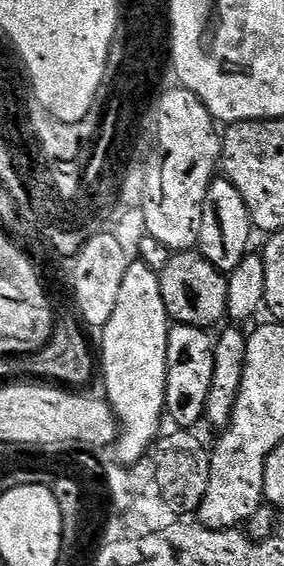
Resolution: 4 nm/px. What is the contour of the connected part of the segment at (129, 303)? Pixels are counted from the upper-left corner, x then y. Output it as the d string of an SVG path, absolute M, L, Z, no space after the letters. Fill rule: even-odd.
M135 259L130 262L127 272L125 272L125 279L122 280L121 291L118 292L117 305L110 315L107 324L102 326L101 333L103 333L103 361L101 357L101 373L103 369L103 385L107 388L105 400L112 409L115 410L115 416L121 422L121 432L117 438L117 450L119 449L118 460L124 466L132 467L143 456L152 452L153 446L156 444L157 438L160 436L159 424L162 423L163 417L165 421L165 410L167 408L167 330L169 328L169 318L167 316L167 308L165 307L165 299L161 299L161 283L159 282L159 275L146 266L146 263L140 259Z

